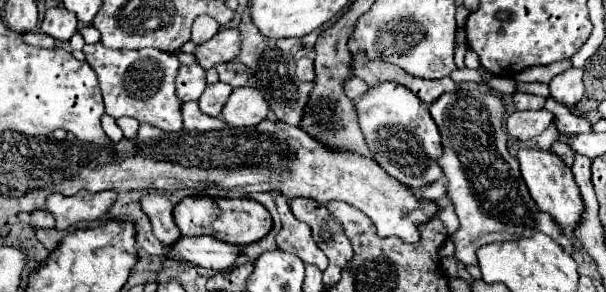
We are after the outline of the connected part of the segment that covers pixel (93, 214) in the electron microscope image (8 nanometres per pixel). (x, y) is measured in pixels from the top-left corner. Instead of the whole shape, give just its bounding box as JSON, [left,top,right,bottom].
[47,189,115,229]

